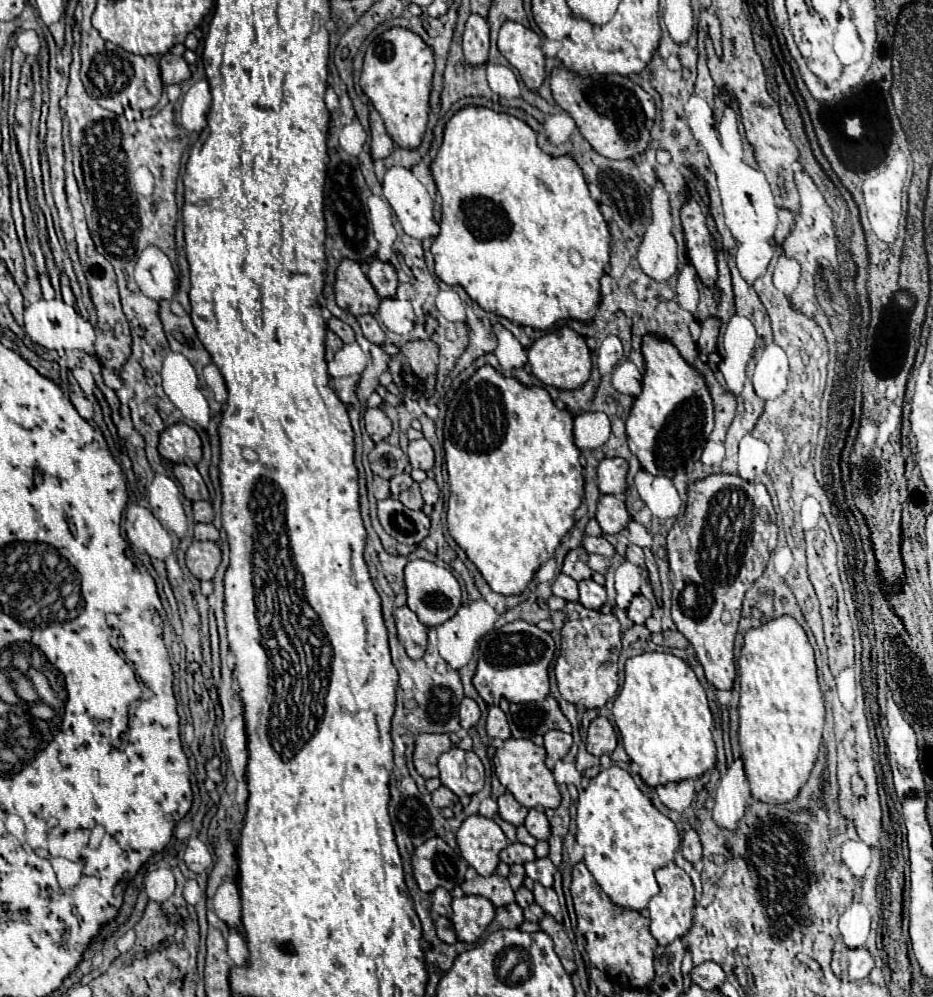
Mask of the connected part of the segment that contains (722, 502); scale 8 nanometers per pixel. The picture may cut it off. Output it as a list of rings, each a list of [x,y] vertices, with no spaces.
[[[715,473],[691,481],[687,485],[685,513],[683,517],[679,515],[675,525],[669,529],[667,553],[669,553],[669,577],[673,583],[671,617],[677,629],[695,647],[695,653],[705,669],[705,677],[717,689],[731,689],[735,681],[737,673],[733,663],[733,641],[741,617],[741,603],[747,589],[763,575],[769,555],[777,545],[775,519],[777,515],[763,483],[751,483],[731,473]]]

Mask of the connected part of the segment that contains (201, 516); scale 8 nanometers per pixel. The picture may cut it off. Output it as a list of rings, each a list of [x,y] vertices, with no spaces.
[[[195,501],[193,503],[193,517],[195,523],[211,523],[213,521],[213,507],[209,501]]]

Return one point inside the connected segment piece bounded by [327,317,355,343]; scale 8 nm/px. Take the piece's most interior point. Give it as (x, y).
(336, 325)

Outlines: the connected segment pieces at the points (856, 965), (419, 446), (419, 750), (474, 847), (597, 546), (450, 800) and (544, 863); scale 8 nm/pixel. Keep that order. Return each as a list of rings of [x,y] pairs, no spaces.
[[[865,947],[857,949],[841,949],[833,953],[833,973],[845,981],[855,981],[855,979],[865,979],[871,969],[875,967],[873,955]]]
[[[427,439],[411,441],[407,455],[409,455],[409,461],[411,461],[413,469],[423,469],[423,471],[433,469],[435,457],[433,457],[433,449],[431,449],[431,445],[429,445]]]
[[[421,733],[415,739],[413,765],[421,777],[437,777],[437,759],[441,753],[451,749],[451,741],[441,733]]]
[[[483,815],[467,817],[457,831],[457,845],[463,859],[483,877],[495,873],[499,853],[507,847],[507,837],[501,827]]]
[[[583,537],[583,547],[587,553],[597,553],[597,555],[605,555],[605,557],[613,557],[615,549],[613,545],[605,539],[605,537]]]
[[[443,785],[437,789],[437,791],[433,791],[433,805],[435,807],[451,807],[451,805],[455,805],[459,799],[457,799],[457,795],[451,791],[451,789],[445,789]]]
[[[547,857],[525,863],[525,871],[527,871],[527,875],[529,875],[533,881],[539,881],[543,887],[551,887],[551,885],[553,885],[555,867],[553,867],[553,863],[551,863]]]

